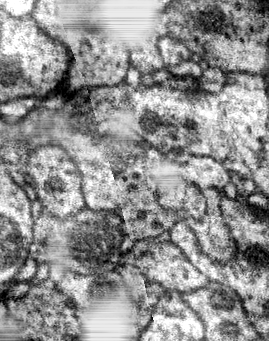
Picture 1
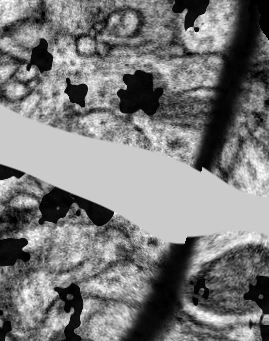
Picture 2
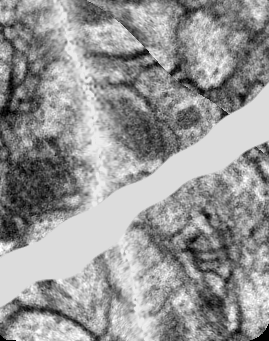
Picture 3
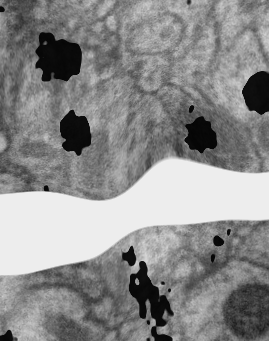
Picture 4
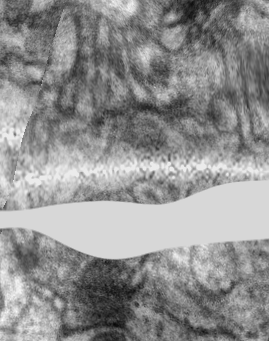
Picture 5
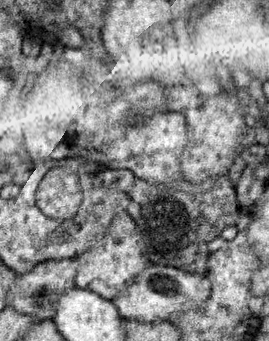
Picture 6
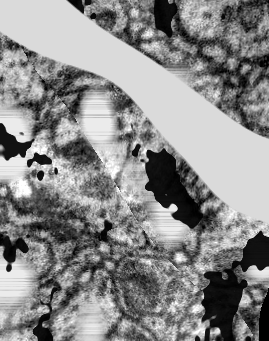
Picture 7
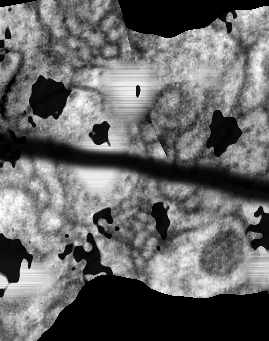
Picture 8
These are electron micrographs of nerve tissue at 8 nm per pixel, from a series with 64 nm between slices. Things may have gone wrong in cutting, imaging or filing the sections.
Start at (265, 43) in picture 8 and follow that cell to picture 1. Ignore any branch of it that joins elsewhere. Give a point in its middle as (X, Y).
(225, 325)

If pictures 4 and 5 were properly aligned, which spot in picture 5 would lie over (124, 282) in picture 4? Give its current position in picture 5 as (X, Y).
(60, 139)

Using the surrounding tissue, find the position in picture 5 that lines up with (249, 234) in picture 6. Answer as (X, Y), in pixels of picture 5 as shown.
(24, 294)

